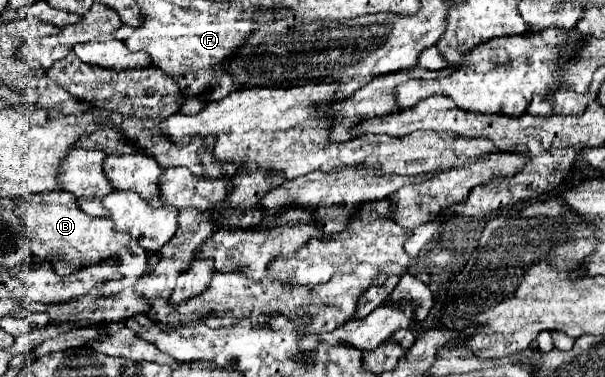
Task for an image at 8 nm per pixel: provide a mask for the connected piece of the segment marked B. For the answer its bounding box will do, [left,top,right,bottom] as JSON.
[18,191,148,297]

